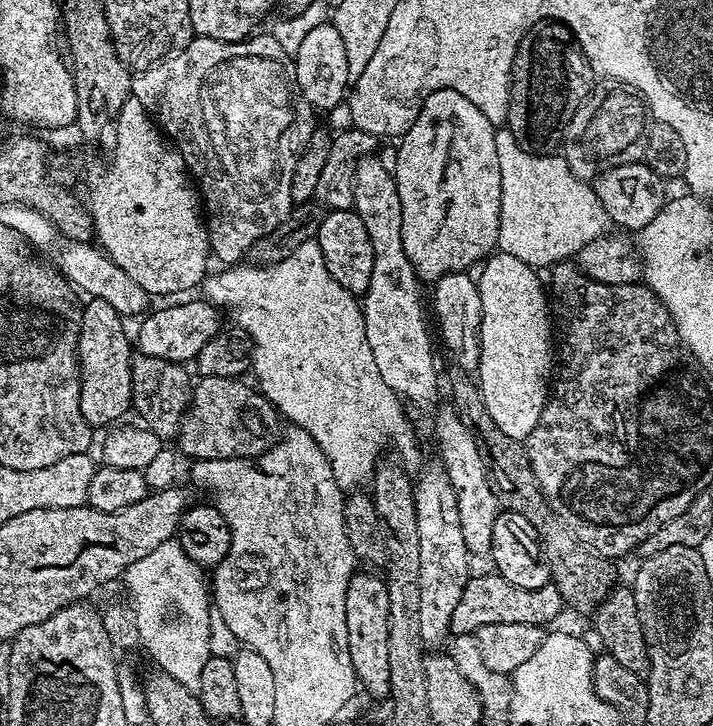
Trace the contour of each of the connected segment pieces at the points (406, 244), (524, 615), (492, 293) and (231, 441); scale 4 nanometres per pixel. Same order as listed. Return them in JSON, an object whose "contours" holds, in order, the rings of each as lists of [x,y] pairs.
{"contours":[[[[447,88],[446,90],[434,90],[434,94],[424,97],[424,104],[420,107],[418,118],[406,134],[399,137],[397,147],[397,170],[396,189],[398,198],[402,202],[402,246],[406,250],[406,258],[410,258],[410,266],[414,266],[417,277],[421,281],[429,280],[435,282],[451,272],[462,272],[471,267],[472,264],[483,261],[497,247],[498,226],[500,225],[500,207],[502,206],[502,170],[498,170],[498,146],[494,146],[496,128],[470,102],[470,98],[462,98],[458,90]]],[[[495,574],[473,575],[462,590],[462,598],[458,598],[451,631],[456,634],[472,634],[482,626],[490,626],[498,622],[530,622],[548,626],[560,610],[562,611],[561,599],[552,582],[538,590],[522,590],[522,586],[514,586],[511,582],[506,582],[506,578]]],[[[497,251],[483,263],[479,282],[482,322],[478,385],[482,402],[495,425],[503,433],[524,442],[530,430],[538,426],[554,376],[554,320],[550,315],[550,300],[545,285],[543,288],[536,277],[539,276],[537,269],[526,262],[518,262],[514,254]]],[[[200,376],[192,389],[192,401],[184,411],[178,433],[179,451],[192,462],[222,458],[253,458],[267,452],[282,435],[282,417],[263,392],[243,384],[243,379]]]]}

